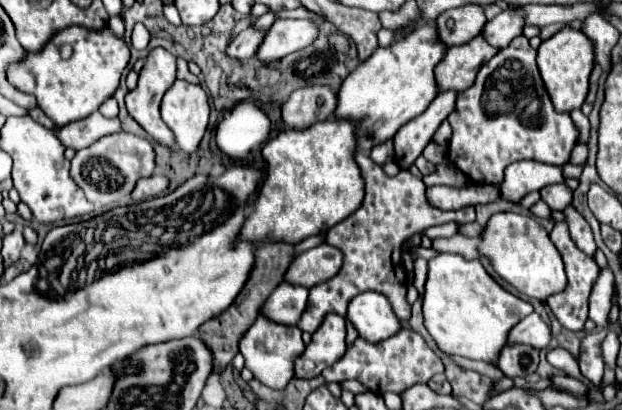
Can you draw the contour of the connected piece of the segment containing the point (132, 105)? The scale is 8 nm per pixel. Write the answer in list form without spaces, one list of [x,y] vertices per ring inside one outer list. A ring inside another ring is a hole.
[[[157,47],[153,49],[149,55],[147,55],[147,61],[139,73],[139,83],[133,91],[127,93],[125,97],[125,103],[127,103],[127,111],[129,115],[163,147],[167,149],[175,149],[175,141],[173,141],[173,131],[163,123],[161,115],[159,115],[159,105],[161,105],[161,99],[165,95],[165,91],[173,85],[175,81],[175,57],[165,51],[163,47]]]

